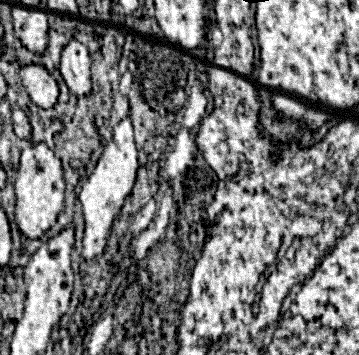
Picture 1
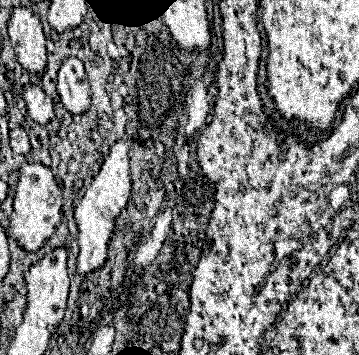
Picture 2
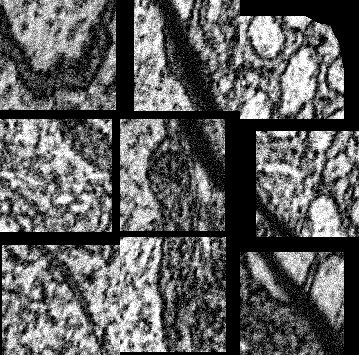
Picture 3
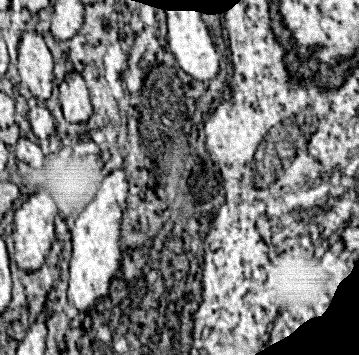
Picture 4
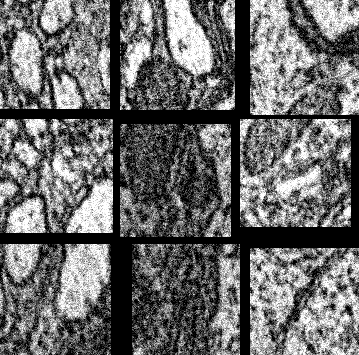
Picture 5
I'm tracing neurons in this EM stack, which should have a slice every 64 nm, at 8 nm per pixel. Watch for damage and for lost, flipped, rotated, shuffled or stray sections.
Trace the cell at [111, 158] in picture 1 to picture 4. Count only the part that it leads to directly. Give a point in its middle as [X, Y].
[96, 260]

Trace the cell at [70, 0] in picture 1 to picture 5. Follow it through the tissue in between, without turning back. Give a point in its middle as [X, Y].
[56, 15]

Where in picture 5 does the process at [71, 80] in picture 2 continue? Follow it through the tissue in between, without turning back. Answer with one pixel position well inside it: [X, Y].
[69, 102]

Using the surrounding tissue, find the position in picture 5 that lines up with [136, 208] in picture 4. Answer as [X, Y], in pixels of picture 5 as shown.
[127, 214]

